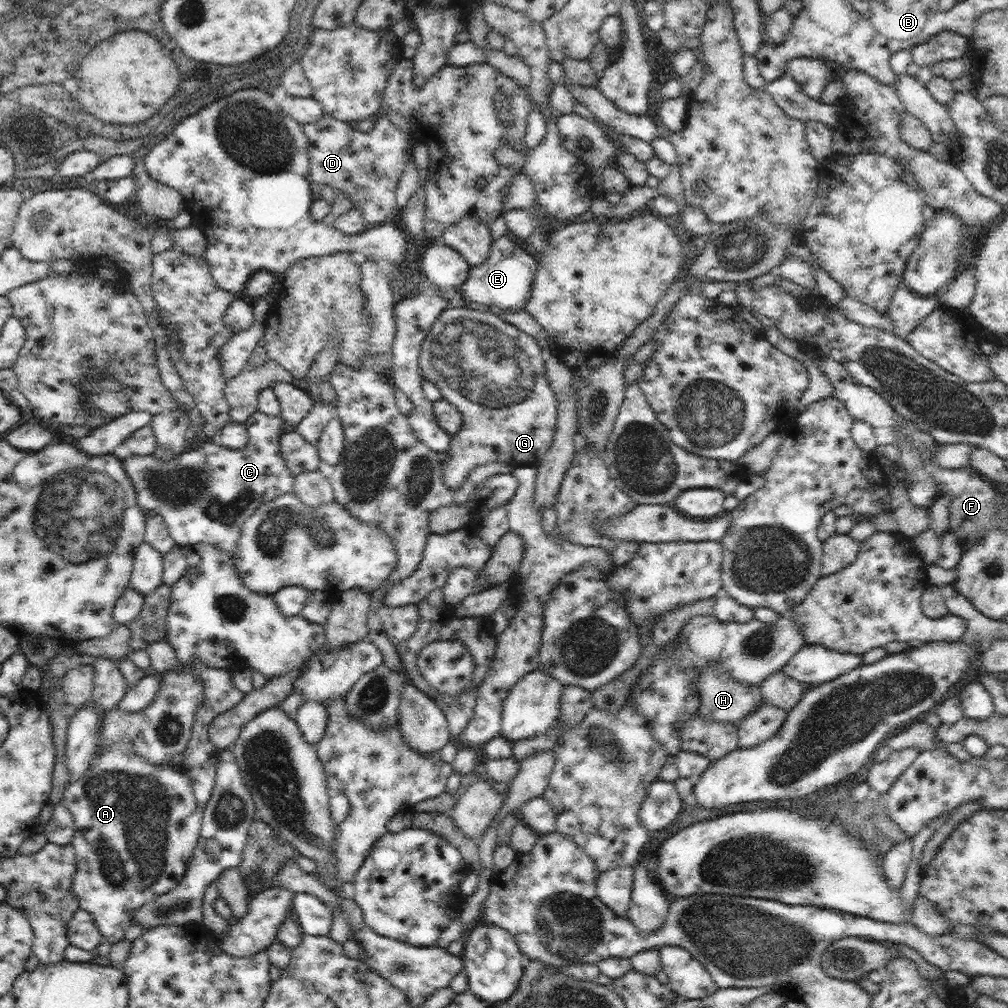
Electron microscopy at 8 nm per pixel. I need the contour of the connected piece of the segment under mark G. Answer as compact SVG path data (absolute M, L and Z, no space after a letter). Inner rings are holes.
M447 306L436 319L421 344L419 367L425 385L433 382L441 390L441 396L462 413L462 429L451 437L446 452L448 459L443 467L443 481L447 487L457 489L475 466L496 459L514 467L538 466L552 444L558 424L558 401L549 385L545 356L533 336L490 310L481 312Z

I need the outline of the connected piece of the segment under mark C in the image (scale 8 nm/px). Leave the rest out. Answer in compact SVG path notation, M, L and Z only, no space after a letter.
M256 411L244 424L249 439L247 445L240 450L226 448L210 440L200 444L196 449L175 455L170 461L156 459L154 454L132 454L122 460L134 485L137 503L148 515L159 514L164 519L176 545L187 549L197 543L208 543L233 558L237 553L242 526L254 511L261 504L270 502L281 494L293 492L295 477L286 466L280 450L281 435L287 431L282 416L272 417Z

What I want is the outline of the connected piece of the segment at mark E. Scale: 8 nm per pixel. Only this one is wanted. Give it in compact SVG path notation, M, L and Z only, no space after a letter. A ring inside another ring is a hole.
M505 234L493 241L490 256L482 264L471 267L468 279L458 287L458 292L463 294L466 302L478 302L515 313L524 309L530 300L538 265L539 261L535 255L524 251Z

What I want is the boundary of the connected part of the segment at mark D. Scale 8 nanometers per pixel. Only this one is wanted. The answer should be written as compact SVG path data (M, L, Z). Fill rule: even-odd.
M324 113L316 122L303 125L310 155L310 181L344 191L353 208L362 211L367 229L380 226L397 210L395 192L408 162L413 160L413 138L408 138L386 117L379 114L370 132L361 132L354 124Z

